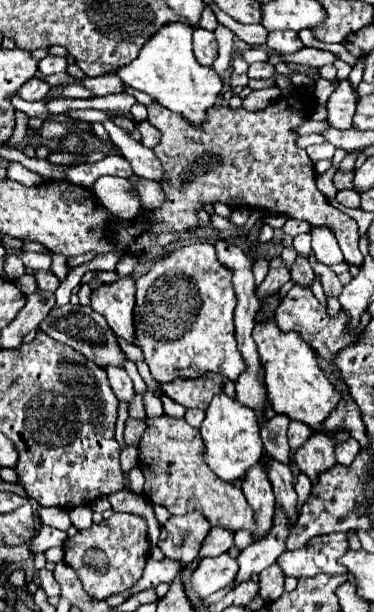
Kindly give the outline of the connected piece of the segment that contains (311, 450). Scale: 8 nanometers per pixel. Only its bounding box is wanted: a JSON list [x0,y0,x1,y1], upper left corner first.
[294,431,350,483]

